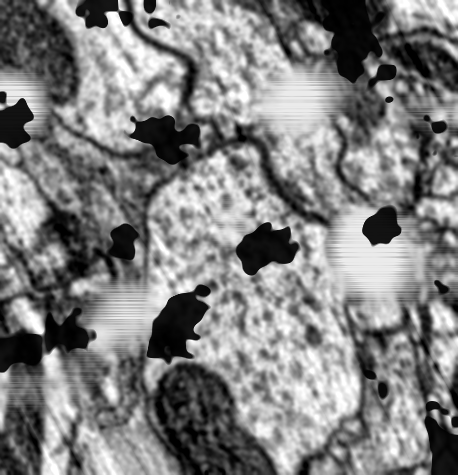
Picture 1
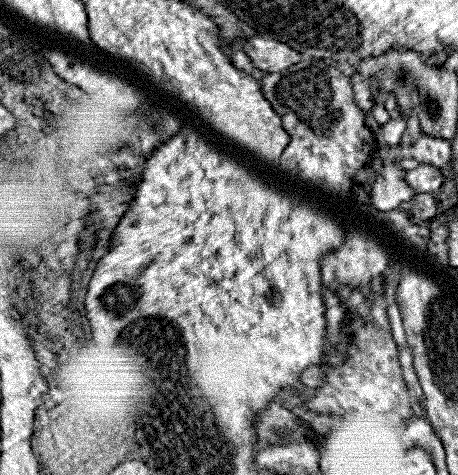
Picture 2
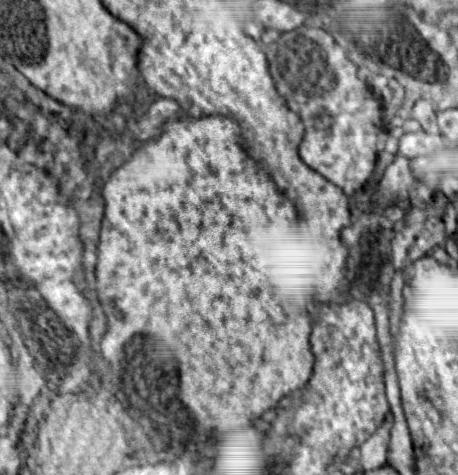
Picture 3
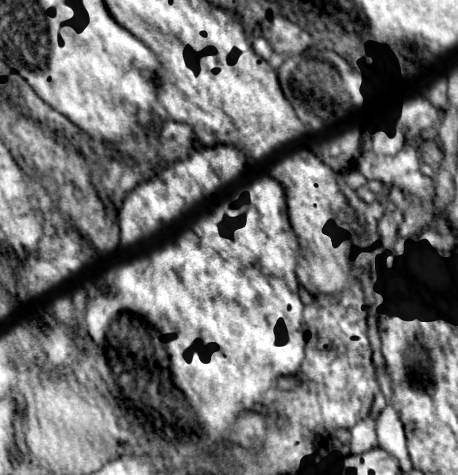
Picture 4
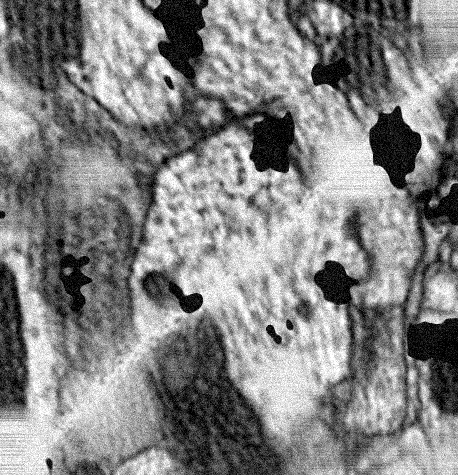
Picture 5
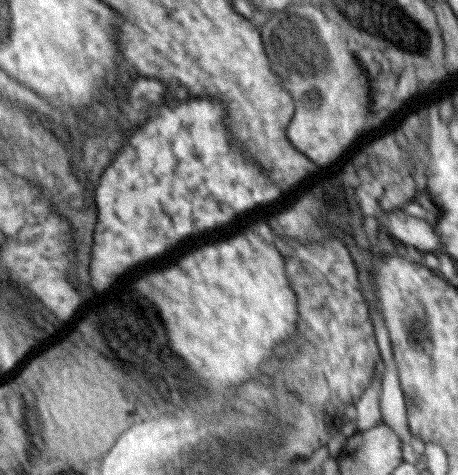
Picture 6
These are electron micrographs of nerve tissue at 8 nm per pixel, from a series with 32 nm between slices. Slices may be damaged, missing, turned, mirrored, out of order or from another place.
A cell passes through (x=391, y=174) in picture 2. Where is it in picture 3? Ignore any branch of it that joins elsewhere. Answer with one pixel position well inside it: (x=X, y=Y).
(x=398, y=181)

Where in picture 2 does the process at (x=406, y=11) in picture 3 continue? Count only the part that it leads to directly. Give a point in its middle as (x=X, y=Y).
(x=436, y=97)

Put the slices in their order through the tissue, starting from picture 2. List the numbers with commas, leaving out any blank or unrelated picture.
2, 5, 1, 4, 6, 3

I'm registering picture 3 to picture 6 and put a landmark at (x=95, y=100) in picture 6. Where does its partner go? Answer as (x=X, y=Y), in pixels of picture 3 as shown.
(x=115, y=113)

